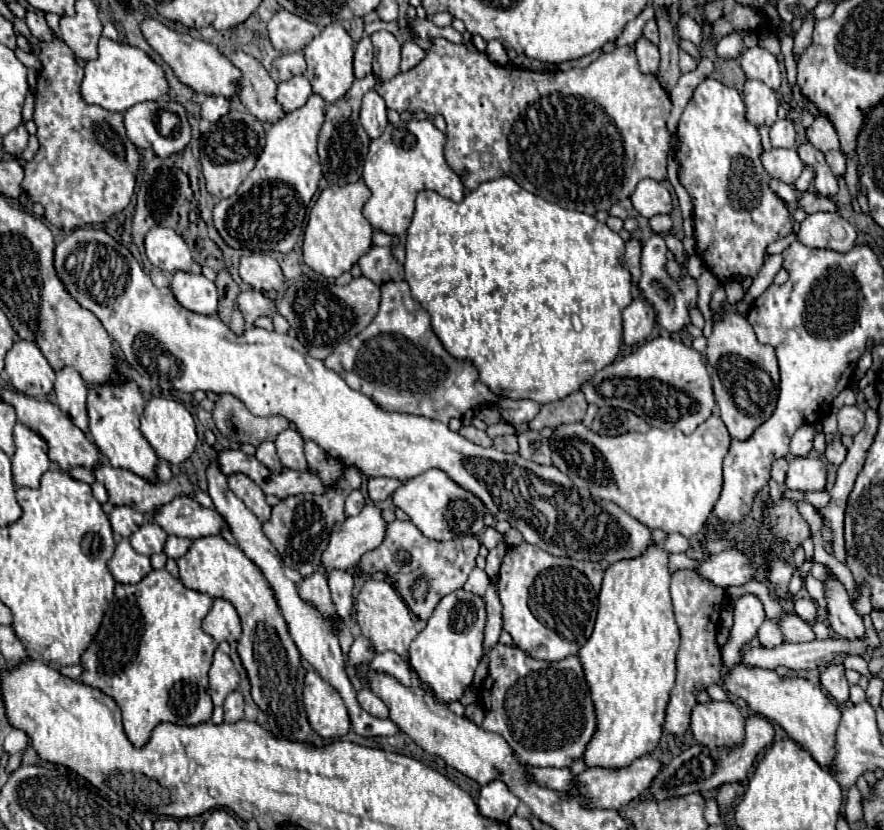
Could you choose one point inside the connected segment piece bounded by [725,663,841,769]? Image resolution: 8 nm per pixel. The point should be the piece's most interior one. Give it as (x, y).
(809, 717)

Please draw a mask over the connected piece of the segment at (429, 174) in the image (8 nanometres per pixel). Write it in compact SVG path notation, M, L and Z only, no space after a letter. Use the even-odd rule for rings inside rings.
M409 121L409 123L389 123L379 139L371 141L367 163L363 167L363 181L371 189L371 197L363 207L365 219L373 229L387 235L399 237L407 233L411 225L411 215L415 209L415 197L419 191L435 191L445 199L455 203L463 201L465 187L461 179L449 169L443 157L445 135L433 127L431 121Z

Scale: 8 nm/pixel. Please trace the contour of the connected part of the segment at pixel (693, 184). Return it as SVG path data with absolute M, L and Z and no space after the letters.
M705 79L697 85L689 105L685 107L675 135L675 161L681 185L693 201L693 227L695 227L695 255L701 263L725 285L737 277L755 279L769 259L765 249L793 231L793 219L785 201L769 187L769 173L761 163L763 147L755 125L745 117L745 103L741 95L715 79Z

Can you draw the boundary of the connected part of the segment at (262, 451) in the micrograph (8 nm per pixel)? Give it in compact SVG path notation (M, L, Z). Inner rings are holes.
M263 441L263 443L257 447L255 457L257 457L265 467L269 467L269 469L273 469L273 471L281 471L281 469L283 469L283 465L281 465L281 461L279 461L279 457L277 457L275 443L273 443L273 441Z

